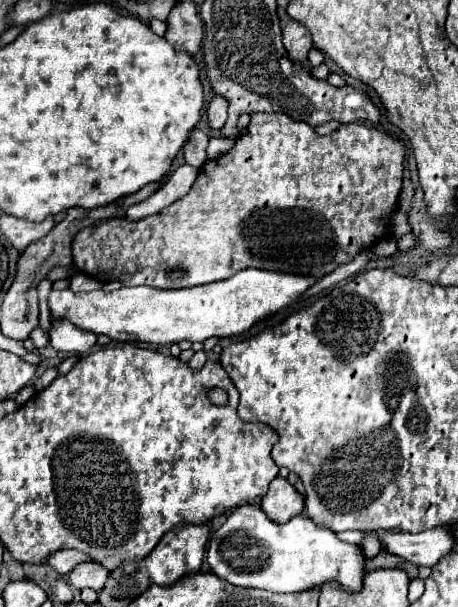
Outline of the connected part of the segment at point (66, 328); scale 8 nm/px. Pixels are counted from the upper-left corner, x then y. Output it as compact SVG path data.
M59 319L51 327L51 345L57 351L73 351L73 353L87 353L95 347L97 335L77 329L65 319Z

